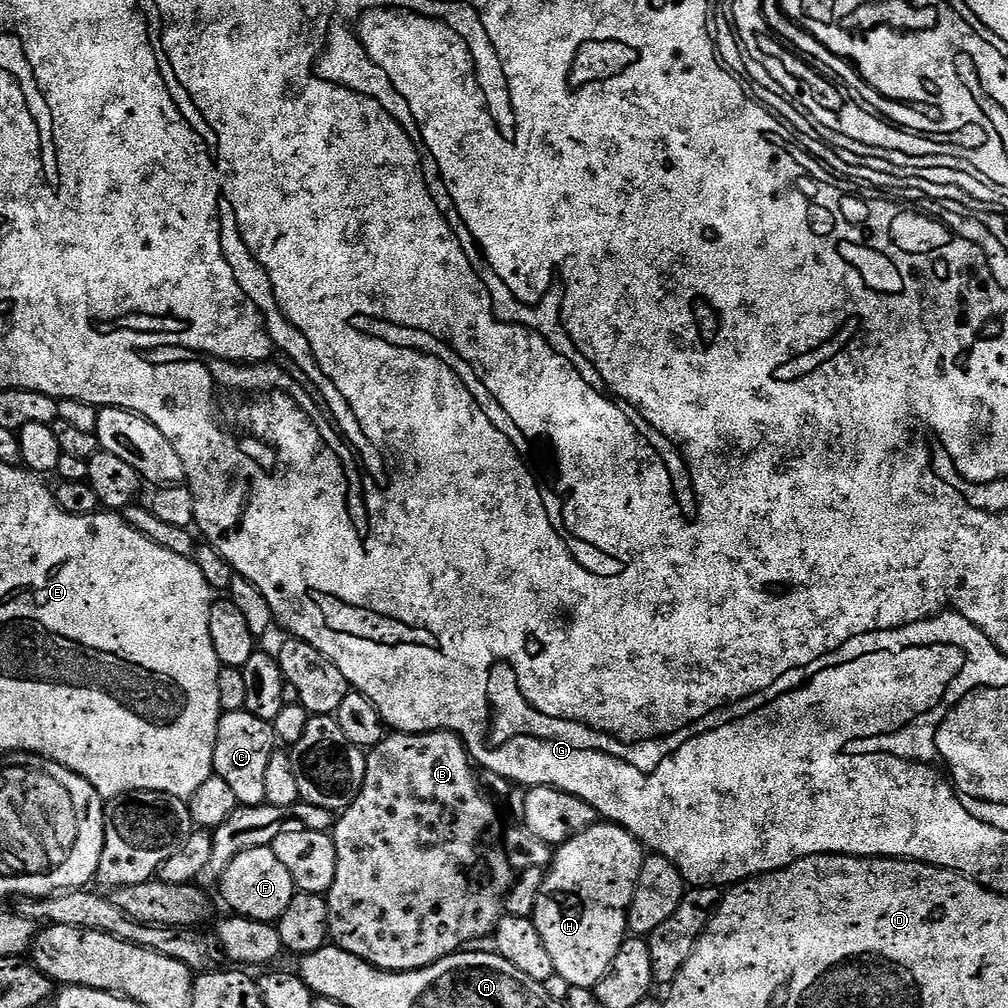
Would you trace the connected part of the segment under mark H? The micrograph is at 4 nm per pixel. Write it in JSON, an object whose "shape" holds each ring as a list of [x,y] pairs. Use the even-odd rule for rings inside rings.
{"shape":[[[598,822],[590,826],[590,830],[582,830],[582,834],[555,849],[544,884],[540,887],[536,909],[530,918],[538,934],[542,934],[542,943],[550,953],[550,962],[554,962],[555,975],[566,978],[572,988],[595,989],[606,970],[610,970],[614,954],[618,954],[622,942],[629,935],[628,908],[632,904],[645,855],[645,849],[625,828],[607,822]]]}

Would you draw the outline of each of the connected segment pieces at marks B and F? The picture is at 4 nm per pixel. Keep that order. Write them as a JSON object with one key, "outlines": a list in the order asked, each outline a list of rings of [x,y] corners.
{"outlines":[[[[392,732],[385,735],[378,746],[371,748],[367,757],[366,778],[362,782],[362,790],[351,806],[339,813],[331,833],[338,854],[338,870],[334,870],[334,886],[330,886],[326,893],[330,910],[328,935],[335,947],[362,958],[381,972],[413,972],[438,962],[444,956],[461,951],[465,946],[471,945],[468,944],[471,940],[480,940],[483,936],[491,937],[500,917],[505,915],[506,897],[514,883],[514,871],[507,859],[500,858],[496,864],[495,854],[484,841],[484,835],[496,824],[497,805],[486,795],[468,749],[453,732]]],[[[271,847],[251,848],[226,869],[218,881],[218,889],[224,895],[226,903],[232,907],[231,911],[238,916],[245,916],[247,920],[262,920],[265,922],[279,921],[280,915],[290,906],[290,902],[296,896],[296,887],[286,871],[286,866],[278,862]]]]}

